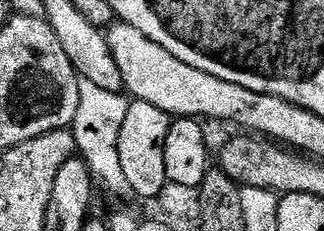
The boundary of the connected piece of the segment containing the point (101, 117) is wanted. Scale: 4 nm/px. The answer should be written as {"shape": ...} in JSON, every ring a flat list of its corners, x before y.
{"shape":[[81,79,79,84,78,111,71,126,76,149,92,171,93,177,112,190,128,190,126,175,122,173,122,160,118,160,118,136,123,121,126,120,129,99,121,93,116,94,99,88,98,85]]}

